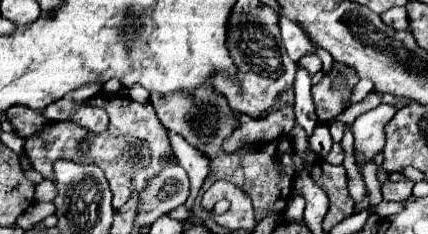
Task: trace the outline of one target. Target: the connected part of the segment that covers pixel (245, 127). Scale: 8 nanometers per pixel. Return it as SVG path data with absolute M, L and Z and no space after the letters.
M285 105L281 111L267 115L265 119L251 119L249 115L241 115L241 127L234 130L232 135L225 139L222 149L227 153L234 153L245 143L267 143L275 137L285 137L295 125L293 105Z

